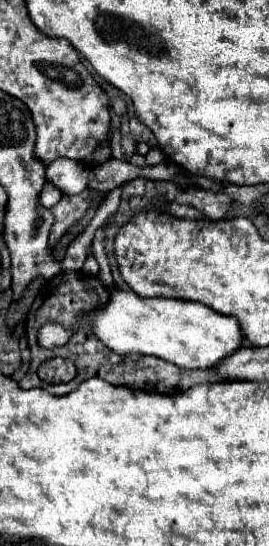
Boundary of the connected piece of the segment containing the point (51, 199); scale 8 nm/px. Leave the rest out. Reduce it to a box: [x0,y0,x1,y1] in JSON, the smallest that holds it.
[40,183,62,209]

